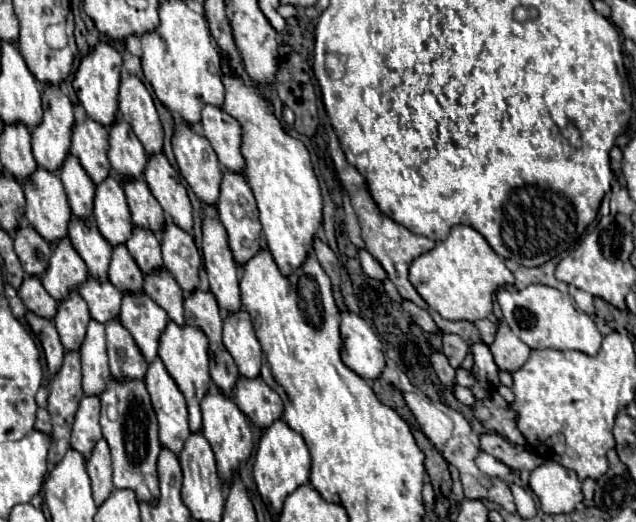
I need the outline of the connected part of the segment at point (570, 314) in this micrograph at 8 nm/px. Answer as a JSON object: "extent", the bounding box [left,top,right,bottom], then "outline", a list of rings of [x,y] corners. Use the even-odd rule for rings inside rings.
{"extent":[497,284,603,356],"outline":[[[531,284],[523,290],[509,292],[501,288],[497,292],[497,302],[501,306],[507,326],[519,336],[529,348],[555,348],[555,350],[579,350],[595,356],[601,348],[603,336],[599,334],[595,322],[581,310],[577,310],[569,296],[561,294],[557,288]]]}

